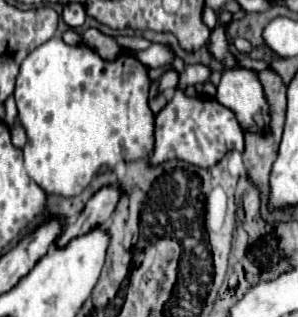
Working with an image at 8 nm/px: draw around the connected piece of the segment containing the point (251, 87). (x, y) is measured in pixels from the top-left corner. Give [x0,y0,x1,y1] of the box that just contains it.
[211,29,269,131]

